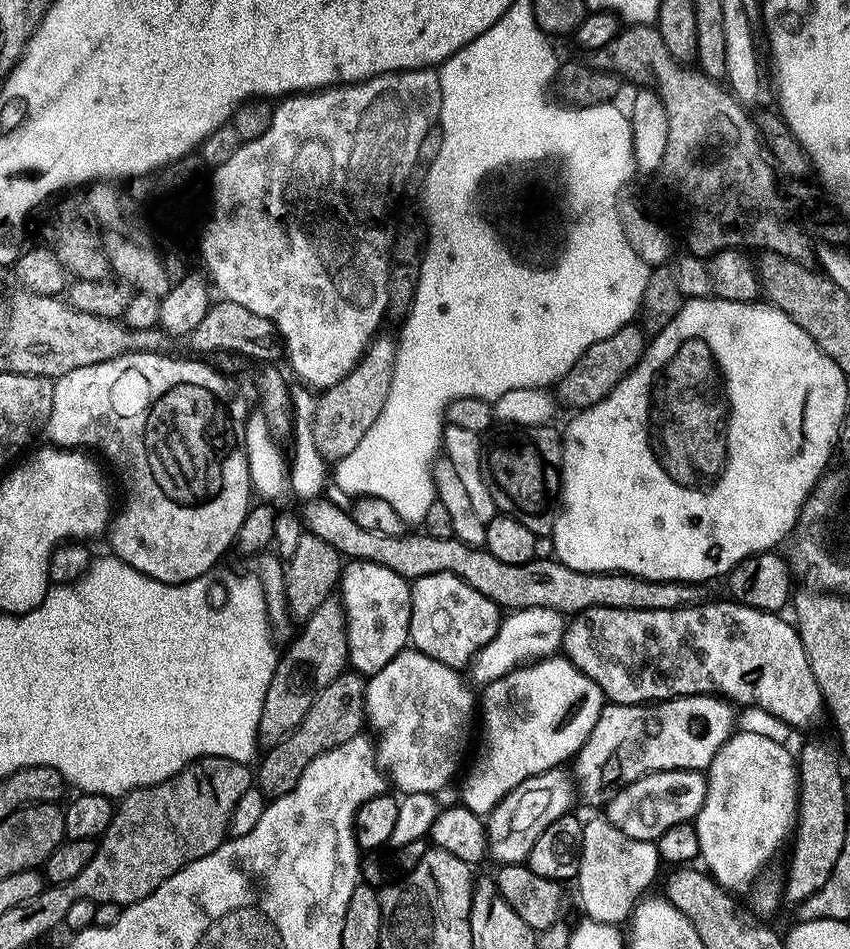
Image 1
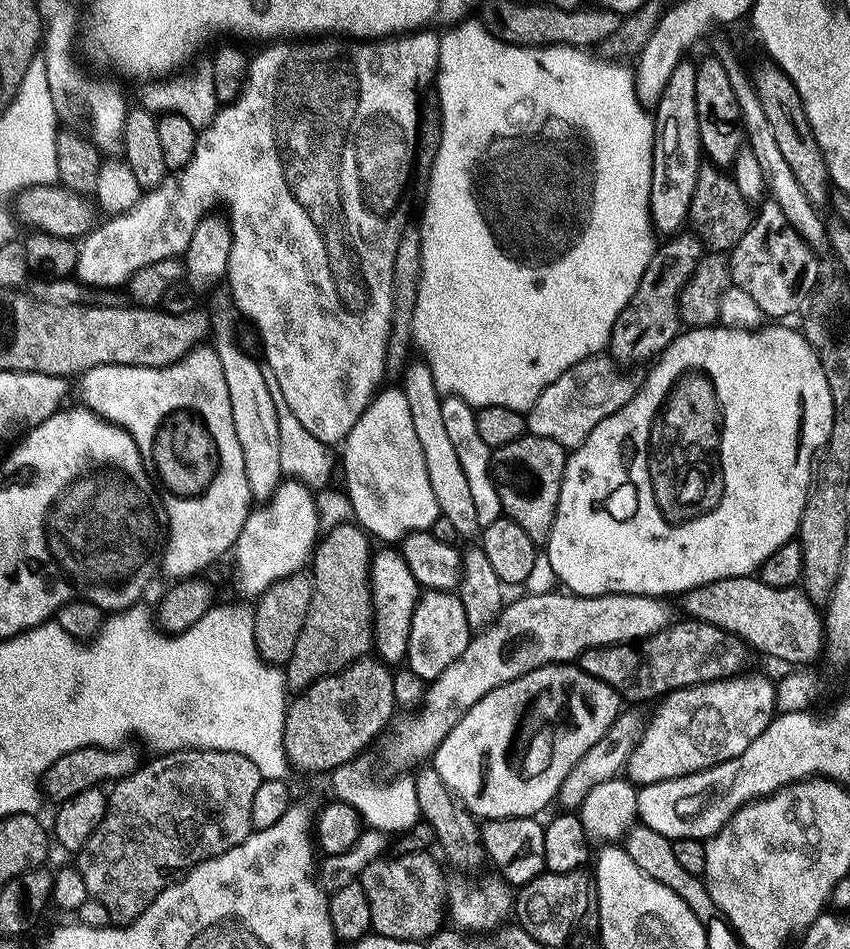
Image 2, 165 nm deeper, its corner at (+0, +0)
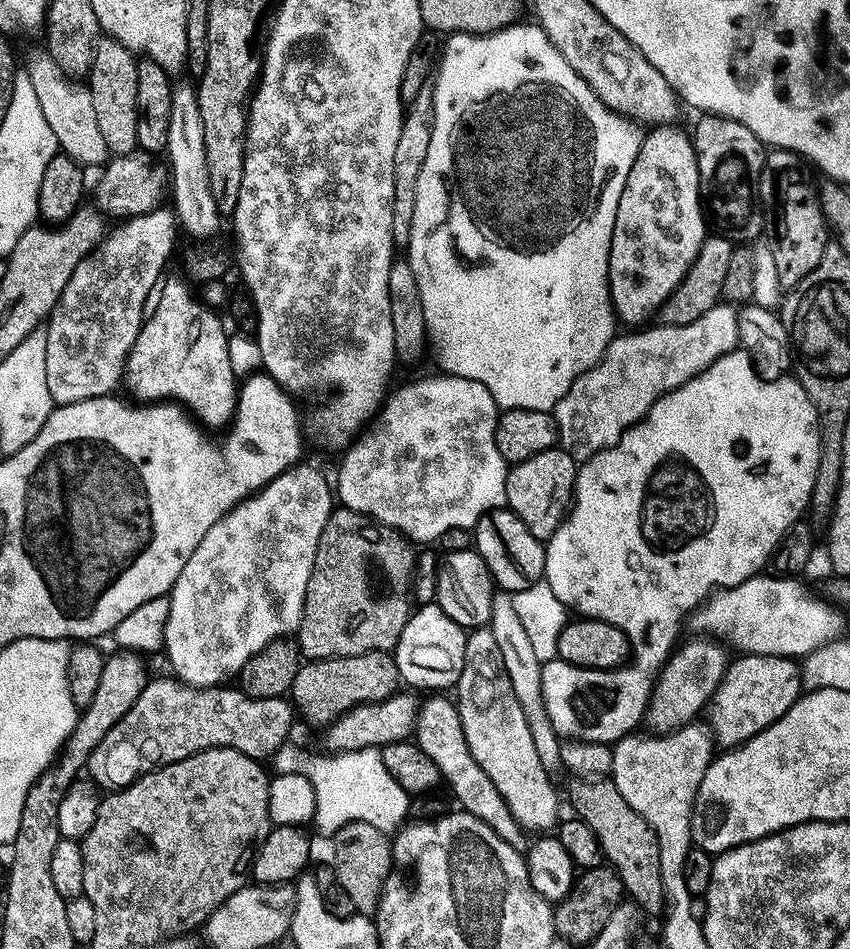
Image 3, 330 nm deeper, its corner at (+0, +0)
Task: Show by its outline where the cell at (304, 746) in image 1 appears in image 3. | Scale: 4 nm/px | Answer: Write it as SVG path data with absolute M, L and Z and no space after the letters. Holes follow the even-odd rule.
M367 652L329 660L310 660L301 663L298 674L294 674L290 700L299 719L301 716L317 730L323 730L359 704L376 704L396 695L401 684L400 671L392 652Z

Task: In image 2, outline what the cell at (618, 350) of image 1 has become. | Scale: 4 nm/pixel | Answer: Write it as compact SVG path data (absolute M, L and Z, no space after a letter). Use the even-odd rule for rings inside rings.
M695 234L673 235L666 244L652 253L652 263L642 274L630 302L618 314L608 339L607 351L621 366L638 364L642 360L651 361L660 355L676 336L682 325L678 314L678 298L686 282L694 274L696 265L704 259L706 249Z

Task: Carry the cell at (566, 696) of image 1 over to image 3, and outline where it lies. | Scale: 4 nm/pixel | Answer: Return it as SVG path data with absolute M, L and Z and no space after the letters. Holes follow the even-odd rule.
M743 350L728 352L704 368L694 378L687 380L665 396L660 396L654 406L633 428L614 446L594 454L589 460L579 465L576 474L576 487L570 511L558 530L546 542L544 550L544 580L554 590L554 594L563 602L565 608L584 618L605 620L626 634L630 648L630 662L619 668L601 670L598 668L573 668L566 670L563 660L557 658L545 661L541 672L542 698L545 702L546 714L549 715L553 729L560 738L569 740L585 740L599 744L613 745L626 735L635 733L641 727L644 712L648 708L648 699L652 693L652 685L660 675L669 656L672 655L681 639L680 627L686 624L686 618L712 595L714 590L733 588L761 571L763 564L771 561L776 545L788 532L792 524L801 519L800 516L809 507L814 490L814 478L818 474L820 461L820 420L816 416L816 407L806 390L795 378L765 378L758 371L751 356Z

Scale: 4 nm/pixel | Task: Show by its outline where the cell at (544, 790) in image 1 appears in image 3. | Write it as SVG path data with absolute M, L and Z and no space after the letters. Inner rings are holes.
M696 638L689 644L681 643L669 656L660 675L652 685L648 708L644 712L643 727L649 733L664 736L693 723L700 711L709 707L730 663L729 649L712 638Z

